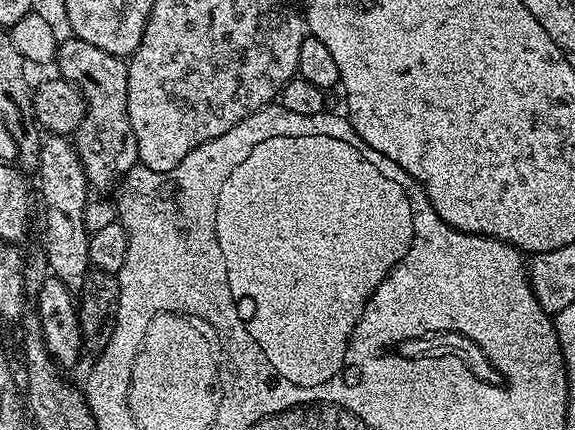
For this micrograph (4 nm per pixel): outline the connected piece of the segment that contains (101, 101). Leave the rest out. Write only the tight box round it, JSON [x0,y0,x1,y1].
[55,36,138,189]

